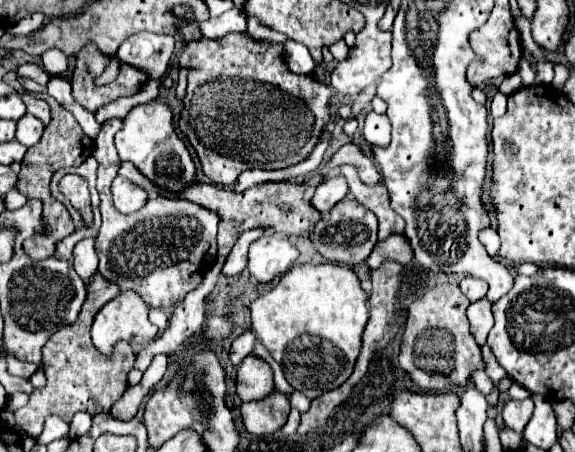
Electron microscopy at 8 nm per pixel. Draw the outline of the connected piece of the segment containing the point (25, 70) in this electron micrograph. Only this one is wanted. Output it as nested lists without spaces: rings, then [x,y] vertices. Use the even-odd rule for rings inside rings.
[[[34,63],[23,64],[16,72],[18,76],[32,78],[32,80],[36,80],[38,84],[46,84],[46,82],[48,82],[48,74]]]

